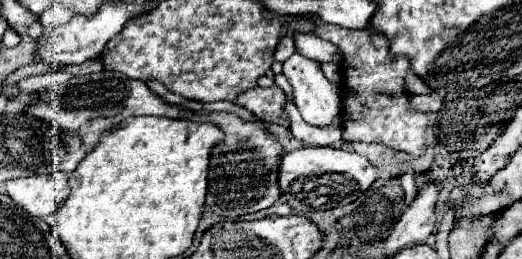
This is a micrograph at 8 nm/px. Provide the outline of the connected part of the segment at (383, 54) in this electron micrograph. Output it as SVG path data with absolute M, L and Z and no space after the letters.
M303 16L309 18L317 30L315 34L323 40L329 40L331 44L337 46L337 50L343 54L343 70L353 70L353 74L341 74L341 96L343 96L343 112L341 112L341 120L343 120L343 142L377 142L377 144L385 144L393 150L401 150L411 154L413 158L419 158L425 154L427 142L425 142L425 130L431 124L431 114L429 112L419 112L415 108L411 108L409 98L411 94L405 88L405 76L407 70L411 68L409 58L405 56L393 56L389 52L389 40L385 38L385 34L379 32L369 32L369 30L347 30L341 26L333 26L327 22L321 22L321 18L317 16Z

